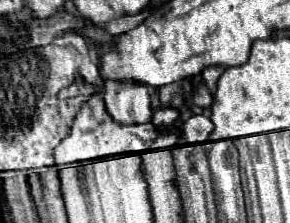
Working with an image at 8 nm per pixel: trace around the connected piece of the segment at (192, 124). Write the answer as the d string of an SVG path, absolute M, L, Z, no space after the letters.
M193 115L183 125L183 133L187 137L187 143L205 143L211 131L213 131L213 123L205 115Z

